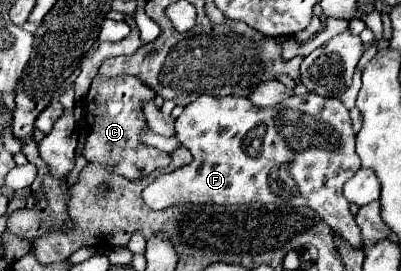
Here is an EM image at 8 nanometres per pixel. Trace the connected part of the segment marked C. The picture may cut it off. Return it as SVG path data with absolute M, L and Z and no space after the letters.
M120 75L120 77L94 77L90 91L86 95L86 127L88 127L88 141L84 145L84 157L88 161L98 161L112 165L114 171L126 179L138 179L154 169L168 167L170 155L158 149L152 149L140 143L140 133L146 129L146 121L142 115L142 103L152 101L156 93L146 87L138 77Z

